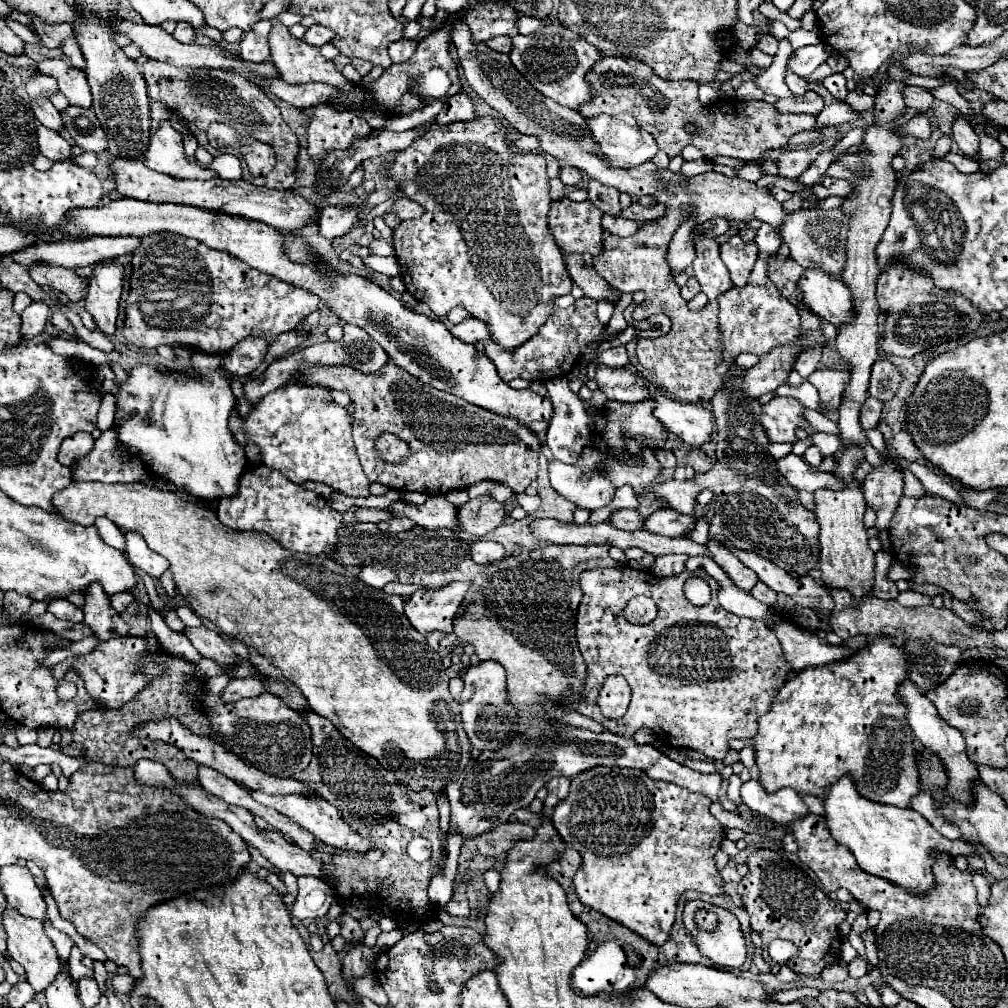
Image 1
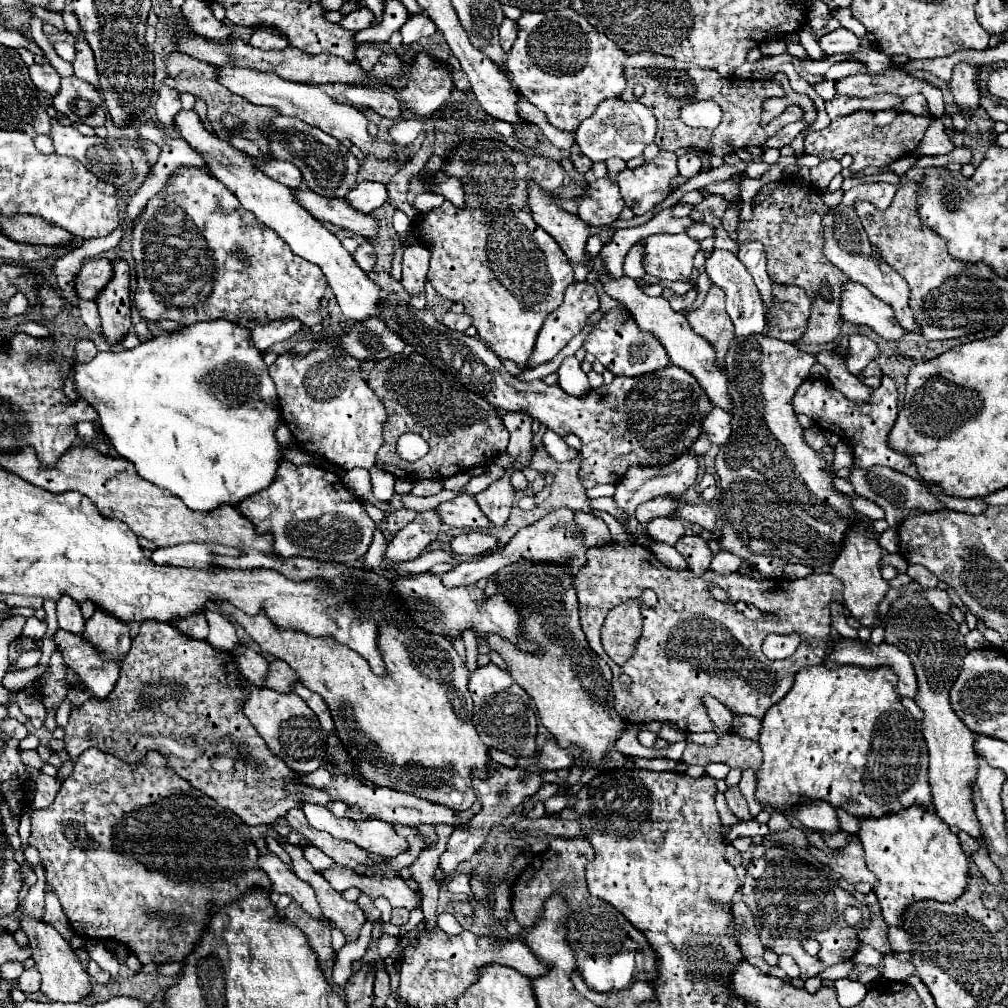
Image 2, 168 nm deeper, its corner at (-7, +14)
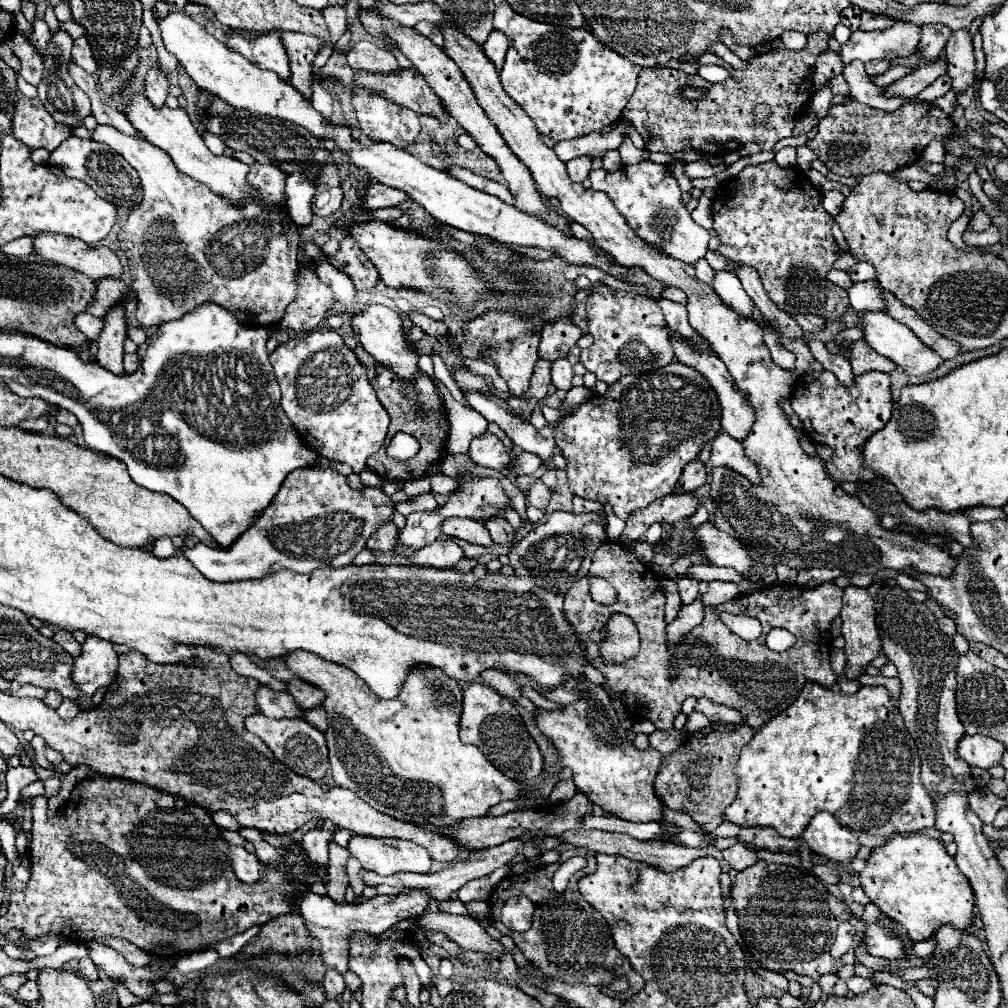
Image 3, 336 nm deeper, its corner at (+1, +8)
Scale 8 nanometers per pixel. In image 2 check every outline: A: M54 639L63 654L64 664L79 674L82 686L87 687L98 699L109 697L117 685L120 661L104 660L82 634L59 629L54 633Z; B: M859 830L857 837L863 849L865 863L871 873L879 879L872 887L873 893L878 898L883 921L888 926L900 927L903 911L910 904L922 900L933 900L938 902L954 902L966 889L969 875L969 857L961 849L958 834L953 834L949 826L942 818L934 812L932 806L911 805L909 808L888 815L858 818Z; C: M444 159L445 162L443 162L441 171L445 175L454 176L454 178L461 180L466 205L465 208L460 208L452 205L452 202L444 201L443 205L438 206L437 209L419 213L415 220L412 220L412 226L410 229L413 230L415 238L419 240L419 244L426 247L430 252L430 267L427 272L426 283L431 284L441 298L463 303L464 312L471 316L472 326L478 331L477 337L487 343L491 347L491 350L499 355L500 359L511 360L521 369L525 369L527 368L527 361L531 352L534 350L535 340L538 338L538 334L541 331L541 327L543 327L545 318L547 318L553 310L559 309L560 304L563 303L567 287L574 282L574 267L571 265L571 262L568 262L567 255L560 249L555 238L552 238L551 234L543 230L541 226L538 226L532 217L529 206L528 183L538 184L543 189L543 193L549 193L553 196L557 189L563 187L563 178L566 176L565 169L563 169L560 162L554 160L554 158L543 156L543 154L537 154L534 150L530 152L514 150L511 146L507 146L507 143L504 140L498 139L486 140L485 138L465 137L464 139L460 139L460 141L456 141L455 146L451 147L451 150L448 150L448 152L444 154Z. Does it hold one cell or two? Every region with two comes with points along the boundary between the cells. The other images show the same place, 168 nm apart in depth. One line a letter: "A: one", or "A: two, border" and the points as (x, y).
A: one
B: one
C: one

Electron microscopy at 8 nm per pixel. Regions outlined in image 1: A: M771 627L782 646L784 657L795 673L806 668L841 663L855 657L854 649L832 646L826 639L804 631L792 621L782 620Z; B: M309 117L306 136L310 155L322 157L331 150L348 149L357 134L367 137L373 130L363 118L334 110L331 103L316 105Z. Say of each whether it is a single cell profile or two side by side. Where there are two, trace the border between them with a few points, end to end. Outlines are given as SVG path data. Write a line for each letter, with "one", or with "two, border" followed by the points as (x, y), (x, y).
A: one
B: one

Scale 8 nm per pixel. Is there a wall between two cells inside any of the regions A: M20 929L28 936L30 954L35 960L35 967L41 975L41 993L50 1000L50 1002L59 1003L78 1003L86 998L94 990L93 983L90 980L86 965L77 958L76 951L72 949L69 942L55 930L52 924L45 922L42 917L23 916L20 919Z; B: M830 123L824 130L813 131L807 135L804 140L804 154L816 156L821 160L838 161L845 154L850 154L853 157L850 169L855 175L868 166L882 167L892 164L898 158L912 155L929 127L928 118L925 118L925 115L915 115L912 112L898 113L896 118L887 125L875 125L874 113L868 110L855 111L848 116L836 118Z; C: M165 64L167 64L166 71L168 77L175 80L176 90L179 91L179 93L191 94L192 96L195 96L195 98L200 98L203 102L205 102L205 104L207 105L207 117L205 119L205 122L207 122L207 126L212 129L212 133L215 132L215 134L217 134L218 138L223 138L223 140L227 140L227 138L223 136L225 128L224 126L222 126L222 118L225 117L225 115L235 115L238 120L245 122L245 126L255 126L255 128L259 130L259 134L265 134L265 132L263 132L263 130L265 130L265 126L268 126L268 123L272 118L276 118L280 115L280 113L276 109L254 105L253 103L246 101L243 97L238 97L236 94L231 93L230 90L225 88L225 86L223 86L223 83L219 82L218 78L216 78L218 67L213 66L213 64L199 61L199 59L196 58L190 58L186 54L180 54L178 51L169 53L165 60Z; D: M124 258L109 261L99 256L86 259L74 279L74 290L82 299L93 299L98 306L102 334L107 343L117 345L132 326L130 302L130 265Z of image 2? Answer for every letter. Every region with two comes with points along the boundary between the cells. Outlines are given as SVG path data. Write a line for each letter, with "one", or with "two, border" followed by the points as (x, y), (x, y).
A: one
B: one
C: one
D: two, border (112, 261), (111, 276), (94, 299)

